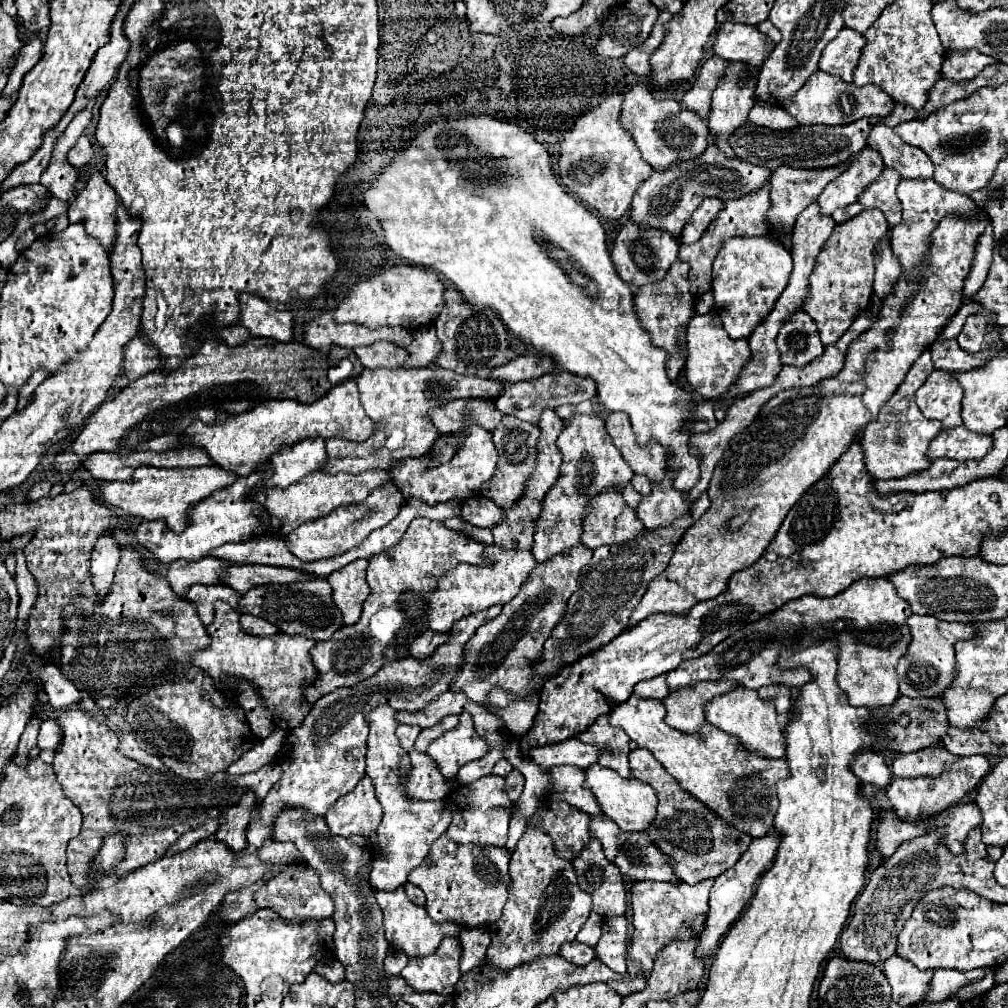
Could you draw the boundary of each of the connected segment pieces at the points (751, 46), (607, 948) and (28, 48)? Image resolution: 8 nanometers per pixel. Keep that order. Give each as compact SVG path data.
M725 22L719 24L713 52L729 62L741 60L747 64L763 64L769 56L769 44L755 26Z
M613 916L603 920L603 934L595 948L597 958L607 964L613 972L625 974L625 952L627 952L627 920L623 916Z
M31 36L31 40L23 46L21 54L19 54L19 60L9 76L9 82L3 90L3 96L11 96L11 92L17 92L19 86L21 86L21 80L23 76L41 60L43 56L43 44L41 44L41 38L39 36Z

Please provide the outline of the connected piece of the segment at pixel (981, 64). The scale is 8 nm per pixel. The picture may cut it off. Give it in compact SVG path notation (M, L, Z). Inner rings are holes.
M967 50L967 52L947 52L943 60L943 76L949 82L965 82L973 80L985 66L995 64L991 56L981 54L979 50Z

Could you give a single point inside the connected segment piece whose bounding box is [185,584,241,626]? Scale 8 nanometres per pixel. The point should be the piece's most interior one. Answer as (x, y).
(202, 596)

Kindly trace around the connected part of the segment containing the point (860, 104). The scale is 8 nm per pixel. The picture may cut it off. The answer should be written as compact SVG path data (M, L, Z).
M815 72L801 90L791 94L781 108L791 114L799 124L851 124L859 118L873 116L873 118L887 118L895 110L895 102L889 94L881 92L881 88L875 88L871 84L867 86L855 86L853 82L847 84L837 76L831 76L827 72Z

